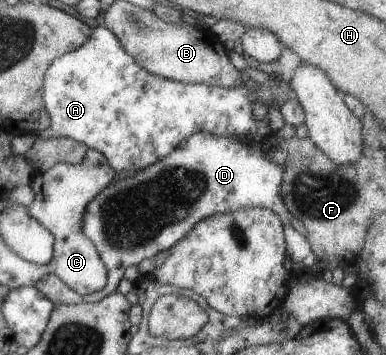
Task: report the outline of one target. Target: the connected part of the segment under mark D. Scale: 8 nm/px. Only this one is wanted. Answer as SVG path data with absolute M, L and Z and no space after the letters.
M194 132L188 138L182 138L164 158L137 170L132 176L110 182L86 204L82 232L93 242L106 266L106 282L100 290L79 295L51 275L40 278L34 287L54 305L95 303L117 290L117 283L128 266L137 265L144 258L152 259L158 252L167 250L202 218L249 206L266 208L278 216L286 250L285 277L288 282L301 278L306 269L314 267L315 258L305 236L290 226L293 216L286 210L280 194L282 174L282 166L262 154L258 141L247 137L232 140L232 137L214 136L210 132Z

